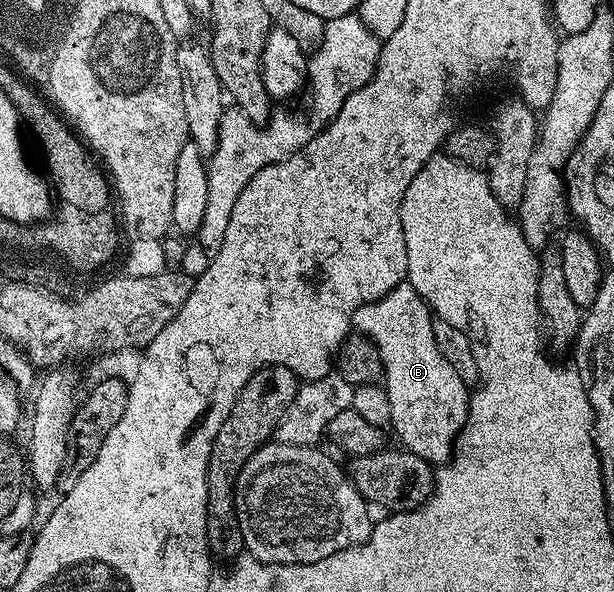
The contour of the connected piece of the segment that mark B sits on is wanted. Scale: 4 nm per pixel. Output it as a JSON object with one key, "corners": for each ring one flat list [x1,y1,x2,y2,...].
{"corners":[[407,281,384,293,384,297,356,309,352,327,357,334,369,337,374,348,380,353,384,386,390,406,389,426,394,427,398,434,398,439,402,442,399,444,405,450,427,459,431,465,441,465,450,462,450,457,454,454,454,443,462,432,462,426,466,424,471,392,467,383,460,381,460,373,456,373,456,369,452,369,452,365,444,361,440,349,436,349,436,337,432,337,434,318,429,303,426,303]]}

